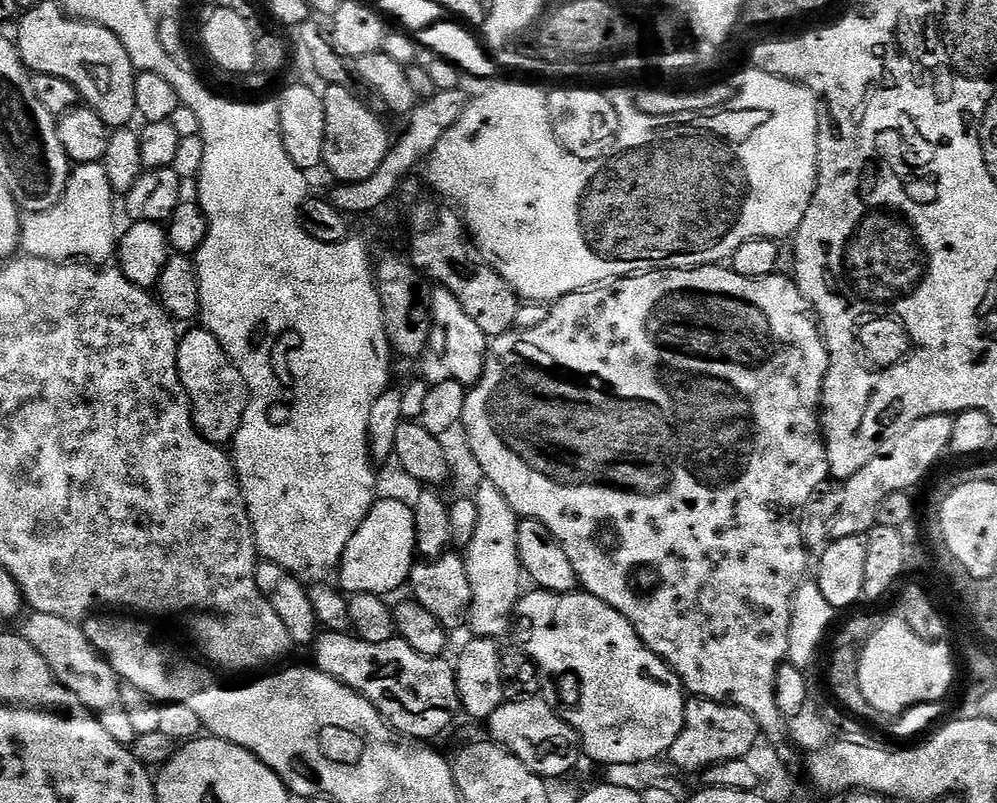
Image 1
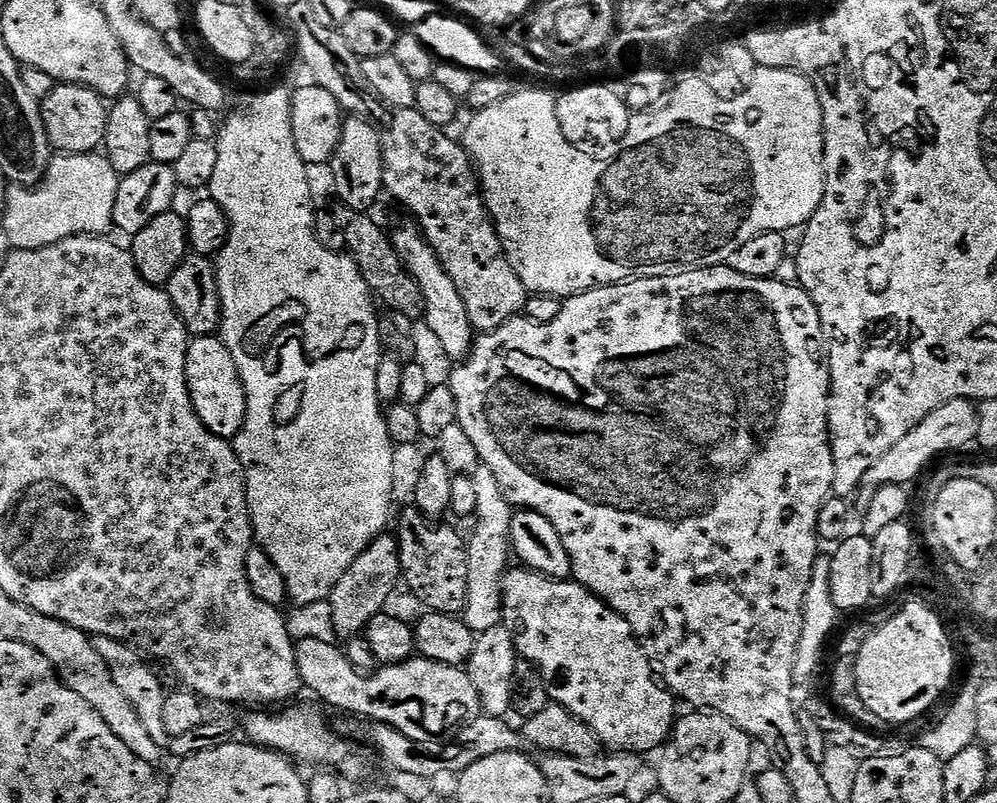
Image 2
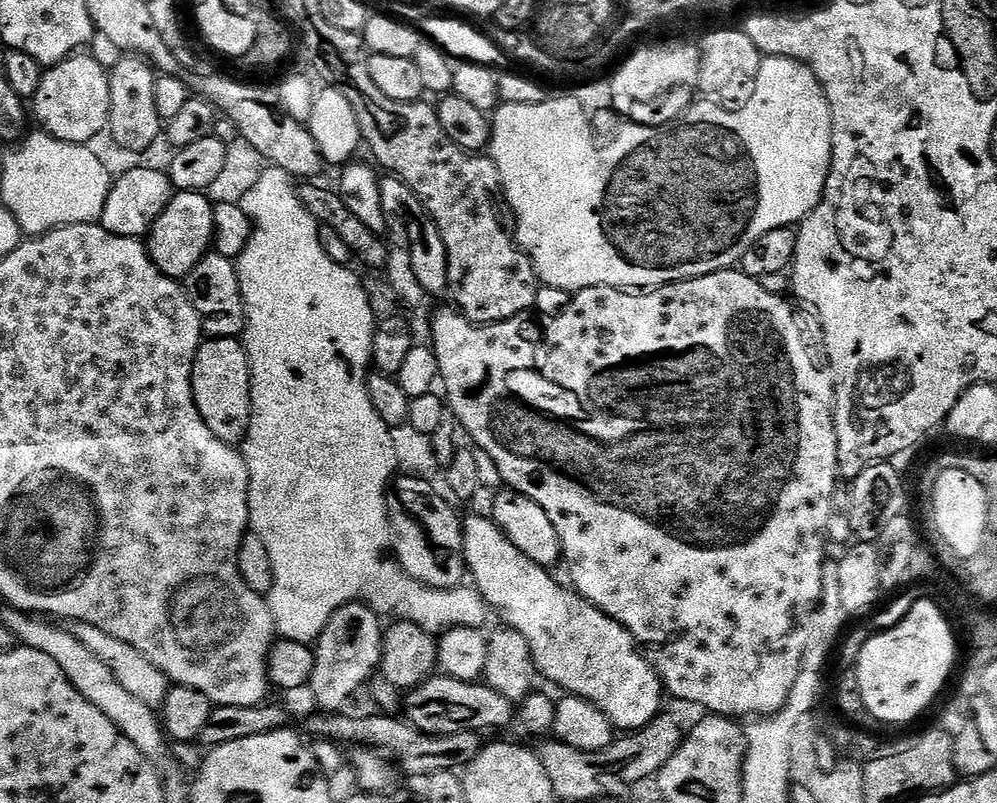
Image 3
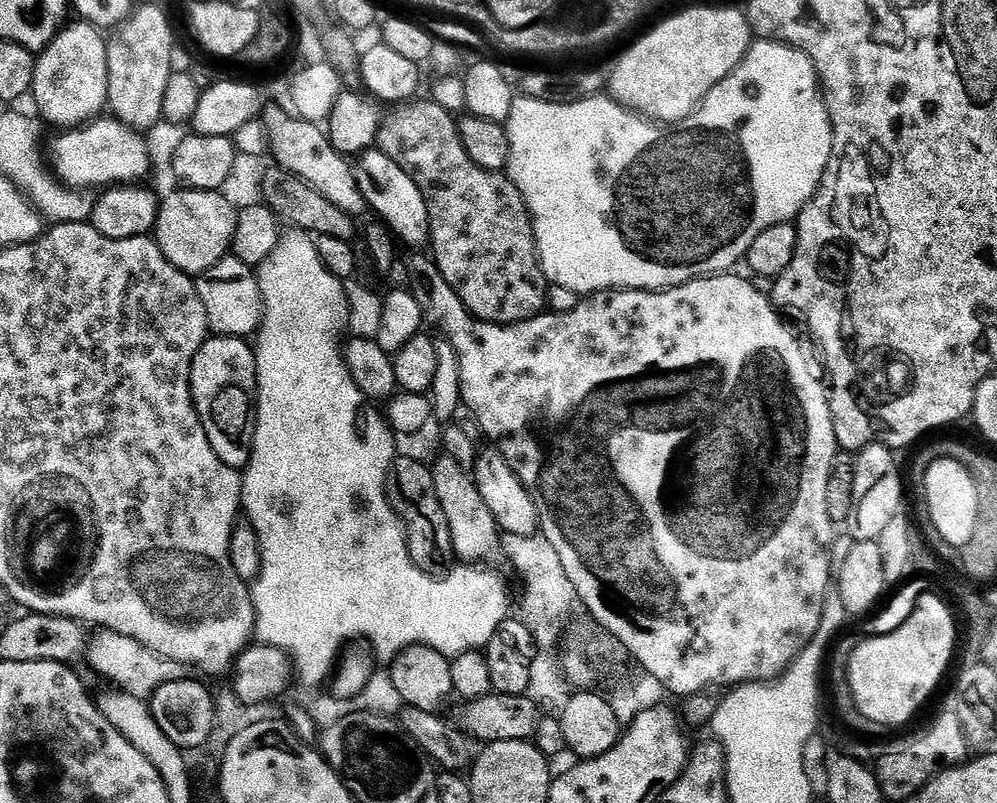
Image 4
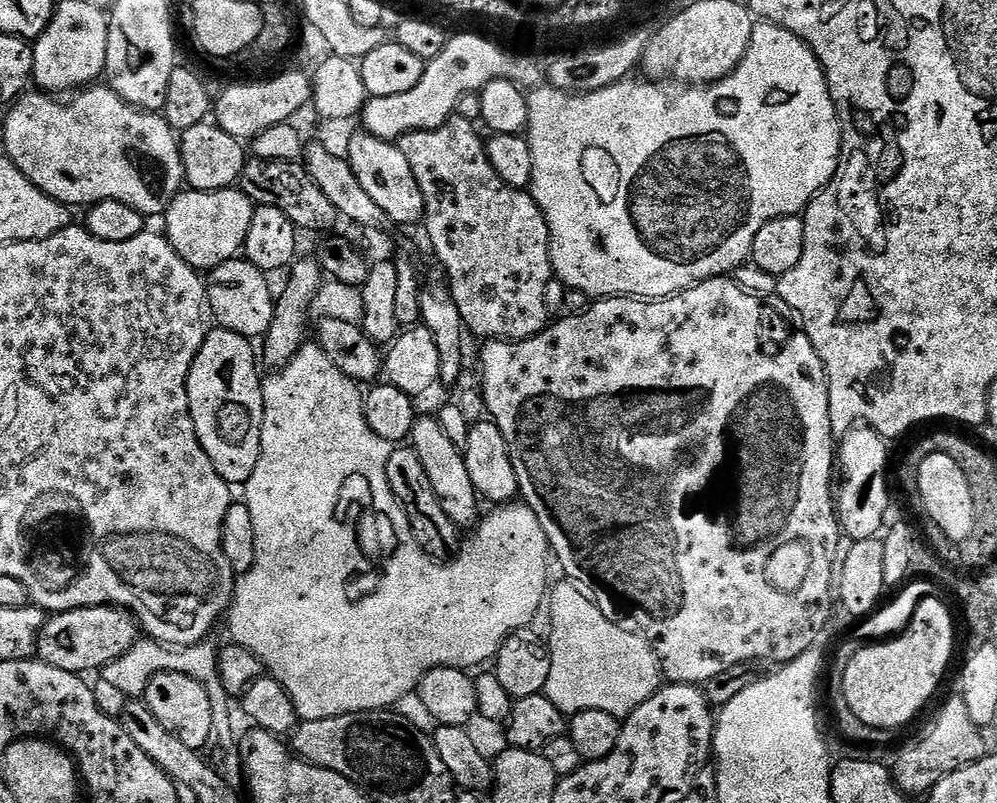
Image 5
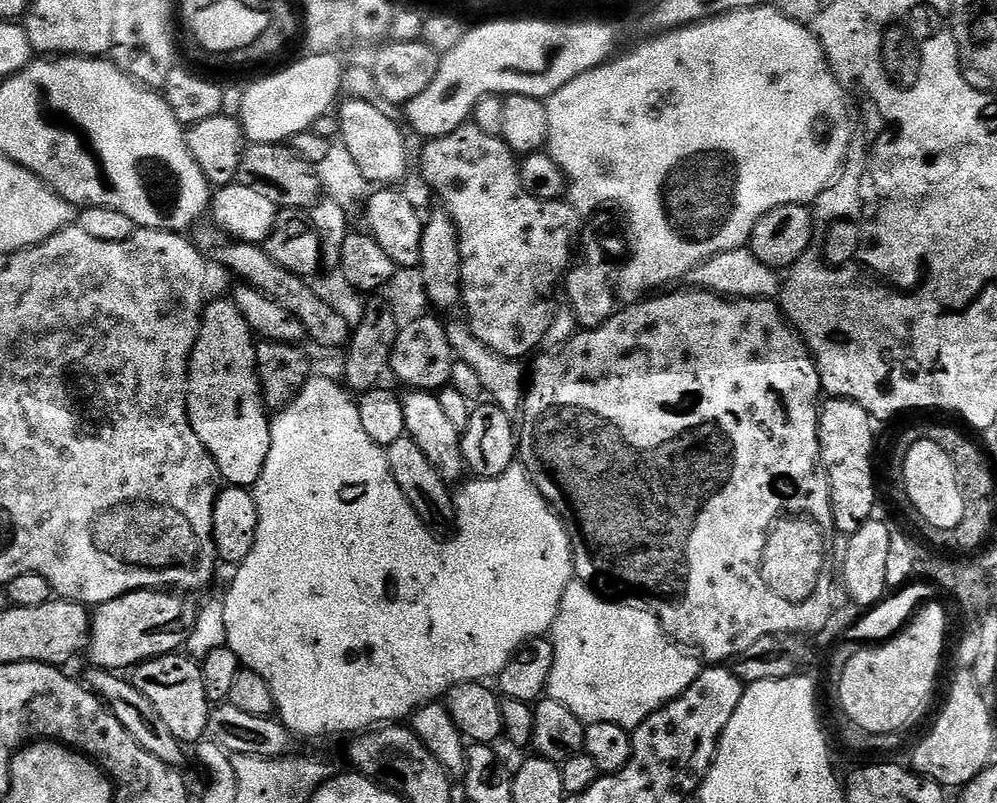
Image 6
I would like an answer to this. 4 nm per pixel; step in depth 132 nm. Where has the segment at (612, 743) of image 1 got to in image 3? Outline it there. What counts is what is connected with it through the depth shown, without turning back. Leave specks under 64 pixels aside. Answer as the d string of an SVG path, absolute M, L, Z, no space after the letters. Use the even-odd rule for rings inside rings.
M484 516L463 517L464 563L470 573L471 583L489 609L495 615L497 612L507 627L518 630L518 634L522 634L522 638L530 642L537 673L543 679L545 676L550 683L557 684L561 693L581 696L598 706L598 710L602 710L602 714L610 718L613 729L628 734L639 732L652 719L661 715L662 681L657 676L656 669L649 664L647 655L638 647L637 640L617 620L607 616L600 608L595 608L579 592L568 586L560 588L549 569L530 562L530 558L526 558L526 554L522 554L522 550L518 550L518 546L514 546L510 538L506 538L496 521Z

